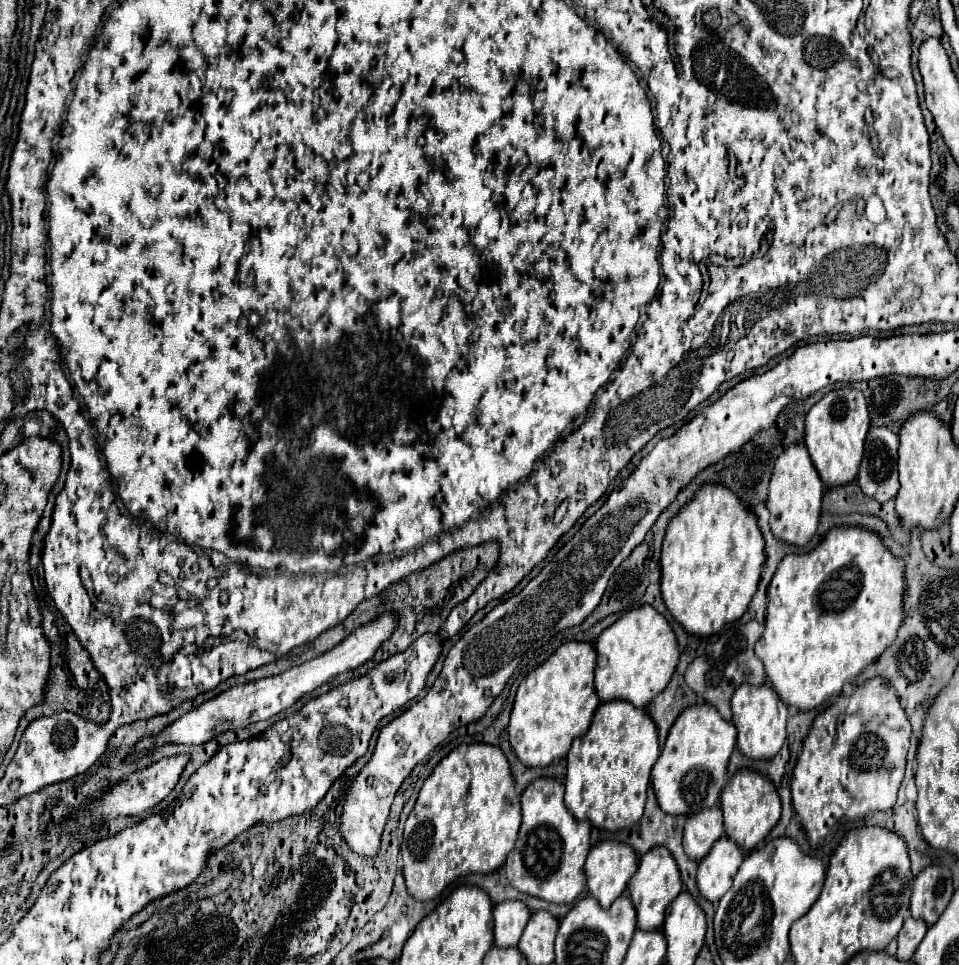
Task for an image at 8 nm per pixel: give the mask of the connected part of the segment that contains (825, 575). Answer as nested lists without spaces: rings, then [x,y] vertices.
[[[834,526],[830,532],[822,538],[822,542],[808,554],[788,554],[780,564],[772,578],[772,584],[768,586],[768,610],[766,610],[766,630],[762,634],[762,640],[756,642],[756,656],[764,662],[766,676],[772,682],[772,688],[780,696],[780,700],[788,706],[796,706],[800,710],[814,710],[816,706],[828,702],[830,698],[840,696],[844,682],[856,678],[868,664],[876,662],[878,656],[892,646],[896,640],[896,632],[904,622],[902,614],[902,596],[904,596],[904,560],[896,558],[884,544],[882,536],[868,528],[860,526]]]

